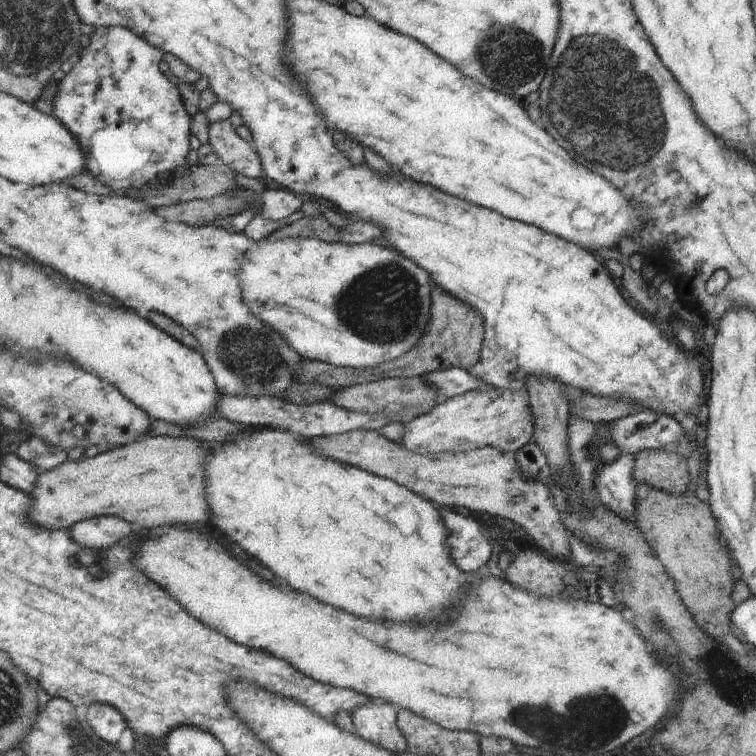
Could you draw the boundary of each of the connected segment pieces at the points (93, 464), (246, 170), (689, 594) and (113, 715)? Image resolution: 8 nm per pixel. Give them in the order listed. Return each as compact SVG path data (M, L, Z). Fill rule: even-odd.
M153 438L115 448L81 462L41 472L39 484L31 494L35 500L35 518L45 528L71 530L75 524L91 518L121 516L145 530L157 528L157 508L161 526L207 522L207 462L217 454L217 444L195 438ZM127 510L127 512L125 512ZM143 510L143 518L141 518ZM71 526L71 528L69 528Z
M229 120L209 126L209 144L219 156L219 162L229 164L237 174L247 178L261 178L267 174L255 146L245 142L235 132L235 126L229 124Z
M647 484L635 486L635 526L649 544L655 558L661 562L665 574L673 580L675 590L693 616L693 620L713 638L729 632L729 614L735 604L729 600L733 584L729 578L729 562L723 546L715 536L715 518L709 504L697 500L697 496L675 496Z
M93 704L87 710L87 724L97 732L103 744L119 744L125 730L129 728L125 716L109 704Z

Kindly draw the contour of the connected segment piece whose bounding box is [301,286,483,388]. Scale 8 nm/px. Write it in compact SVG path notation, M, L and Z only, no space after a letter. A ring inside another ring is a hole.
M435 286L435 310L431 312L431 320L427 322L427 332L423 334L421 342L409 350L409 354L401 356L399 360L389 362L389 368L379 366L379 368L369 368L369 370L339 368L339 366L317 362L317 360L307 360L301 372L301 382L317 382L323 386L333 386L333 388L339 388L339 386L351 388L351 386L361 386L367 382L377 382L377 380L387 380L387 378L421 378L433 372L449 370L449 368L459 368L459 370L469 372L469 368L479 362L481 340L483 340L481 316L475 316L475 312L465 308L465 304L459 304L455 298L451 298L441 288Z

